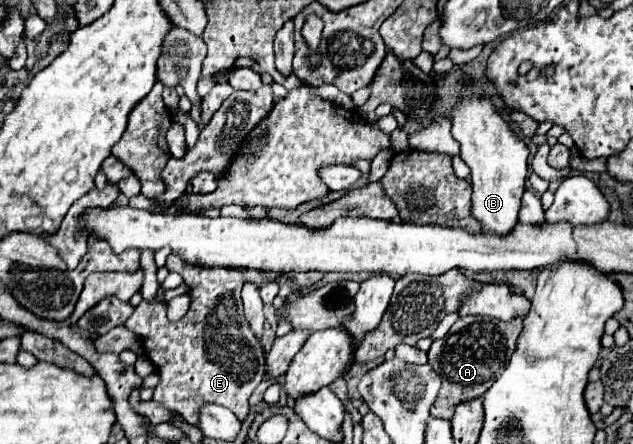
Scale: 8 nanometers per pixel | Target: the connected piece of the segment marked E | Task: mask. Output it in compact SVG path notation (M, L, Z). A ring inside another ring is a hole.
M175 254L167 258L165 264L171 272L177 272L183 276L183 280L191 286L191 308L179 322L167 320L165 306L155 302L141 302L135 312L127 318L125 326L135 332L139 338L143 338L143 346L147 350L149 360L155 364L159 374L159 384L155 388L153 400L175 408L189 424L199 426L199 408L203 404L219 404L229 408L241 422L249 416L249 396L255 390L255 386L263 380L265 372L265 354L259 344L259 340L249 330L249 324L243 314L243 302L241 302L241 288L243 288L243 272L229 270L229 268L209 268L201 264L189 264Z

